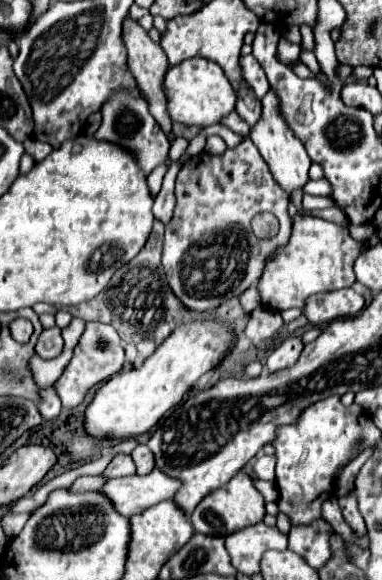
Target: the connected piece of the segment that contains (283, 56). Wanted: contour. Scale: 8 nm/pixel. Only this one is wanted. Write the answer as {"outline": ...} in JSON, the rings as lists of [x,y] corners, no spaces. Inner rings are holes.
{"outline":[[[285,38],[279,40],[279,50],[277,50],[277,58],[281,64],[293,68],[293,64],[299,60],[299,44],[291,44]]]}

